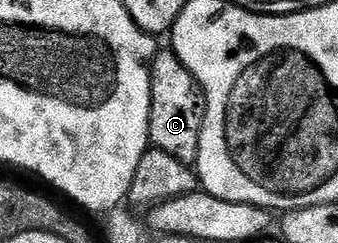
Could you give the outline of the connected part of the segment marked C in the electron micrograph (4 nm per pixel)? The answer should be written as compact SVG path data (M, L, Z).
M173 50L165 51L155 51L154 60L150 63L150 142L153 147L172 154L172 158L194 166L198 162L206 102L199 84L184 62L176 58Z

